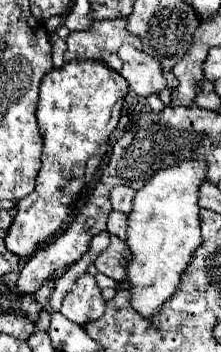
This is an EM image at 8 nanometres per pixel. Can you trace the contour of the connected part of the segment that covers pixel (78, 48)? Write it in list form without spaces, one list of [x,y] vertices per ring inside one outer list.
[[[106,19],[94,21],[90,31],[72,31],[66,39],[68,49],[64,53],[64,63],[68,61],[102,61],[114,71],[120,71],[118,49],[124,43],[142,49],[142,43],[136,35],[128,33],[126,19]]]

